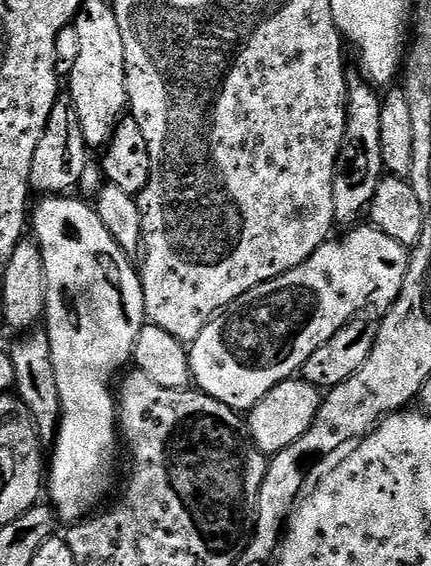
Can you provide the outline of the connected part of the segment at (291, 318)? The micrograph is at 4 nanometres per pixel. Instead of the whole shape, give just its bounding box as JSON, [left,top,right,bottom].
[189,225,408,413]

